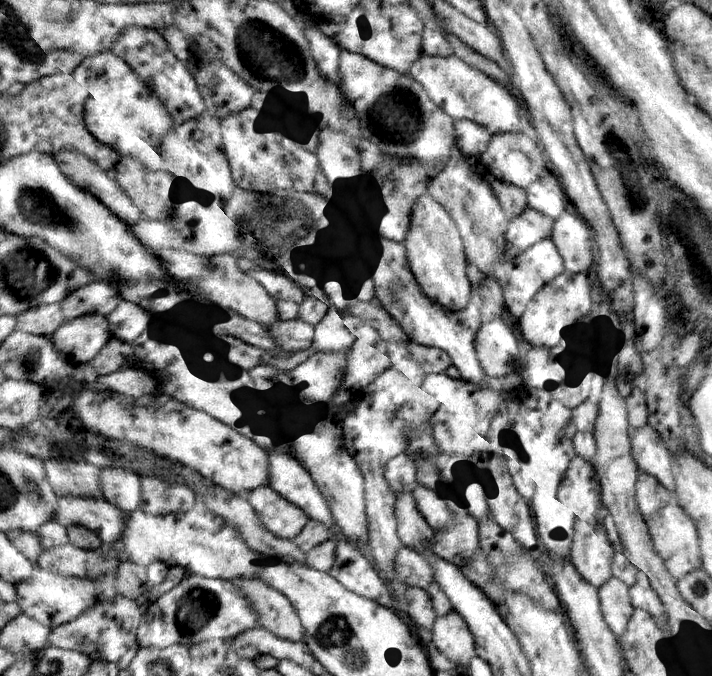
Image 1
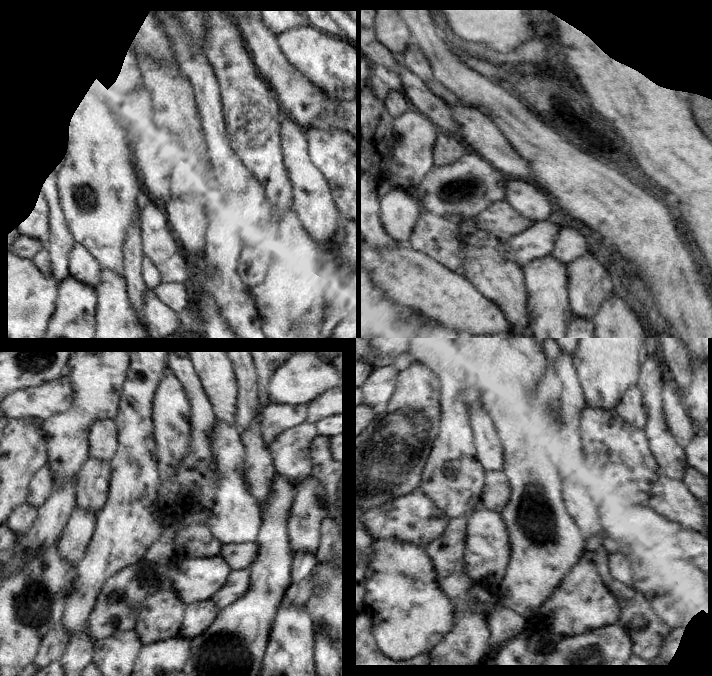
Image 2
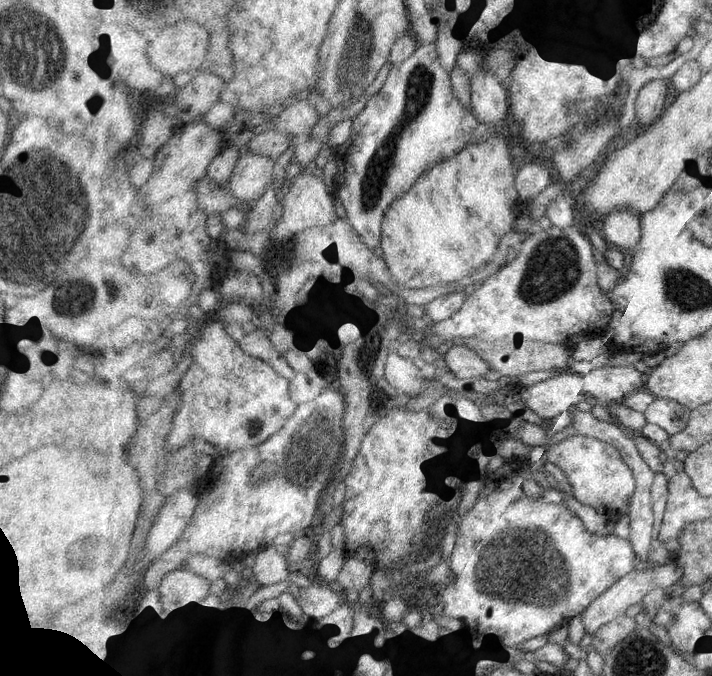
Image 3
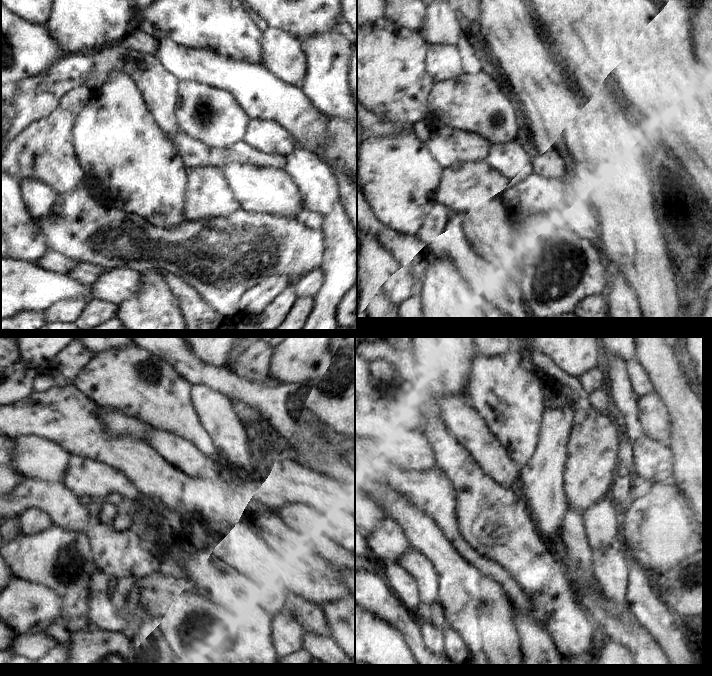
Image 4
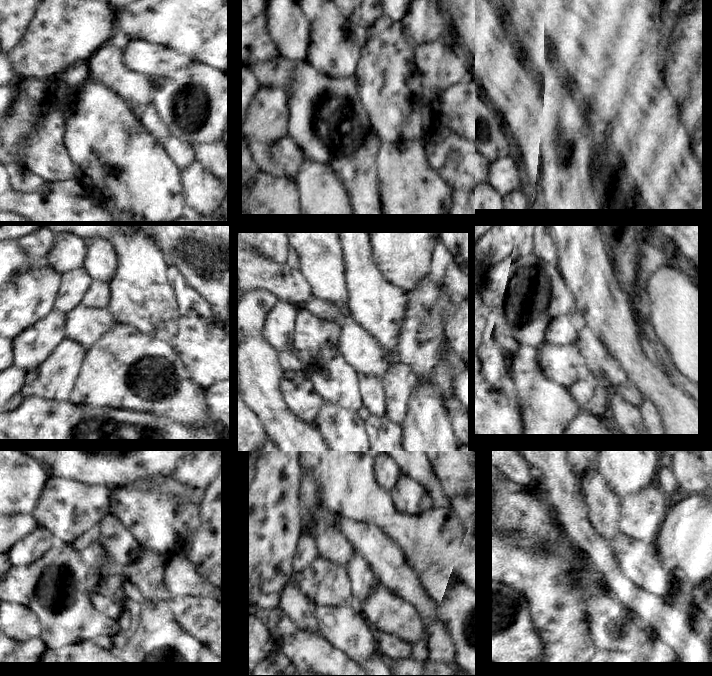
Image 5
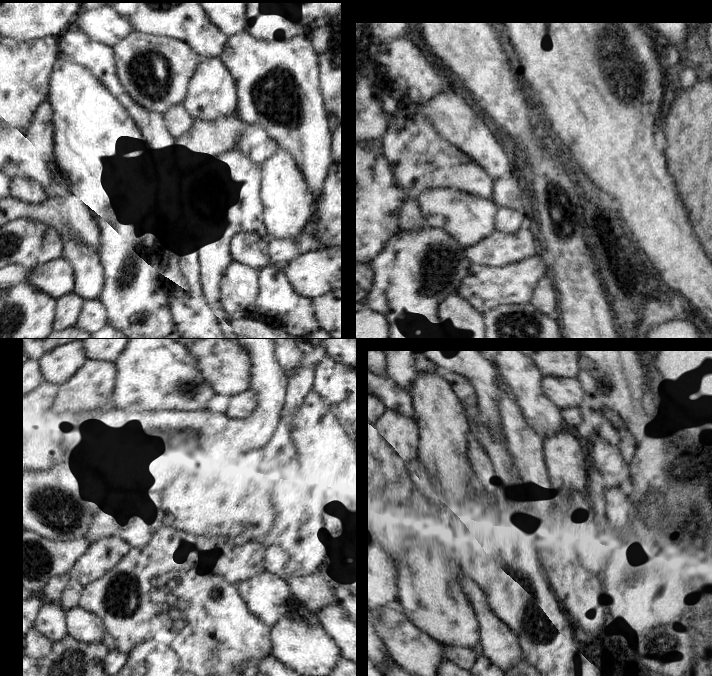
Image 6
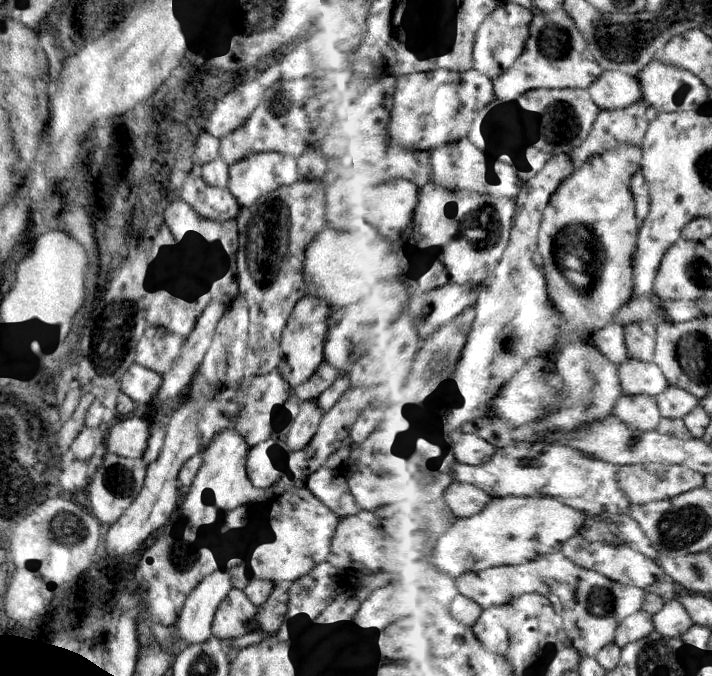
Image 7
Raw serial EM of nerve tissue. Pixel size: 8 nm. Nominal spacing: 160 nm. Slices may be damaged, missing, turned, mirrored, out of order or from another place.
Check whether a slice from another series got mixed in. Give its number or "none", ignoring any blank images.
3

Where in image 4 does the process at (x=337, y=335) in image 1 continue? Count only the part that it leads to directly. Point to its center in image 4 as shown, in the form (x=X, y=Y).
(x=299, y=315)

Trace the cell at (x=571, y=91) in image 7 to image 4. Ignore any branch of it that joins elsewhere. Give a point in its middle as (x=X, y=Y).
(x=214, y=116)

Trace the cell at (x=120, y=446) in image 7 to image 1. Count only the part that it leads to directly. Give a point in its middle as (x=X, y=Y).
(x=579, y=497)

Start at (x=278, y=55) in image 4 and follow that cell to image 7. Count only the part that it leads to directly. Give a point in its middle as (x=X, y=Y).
(x=501, y=34)

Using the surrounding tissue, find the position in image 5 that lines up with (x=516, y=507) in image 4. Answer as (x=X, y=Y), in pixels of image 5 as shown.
(x=540, y=510)

